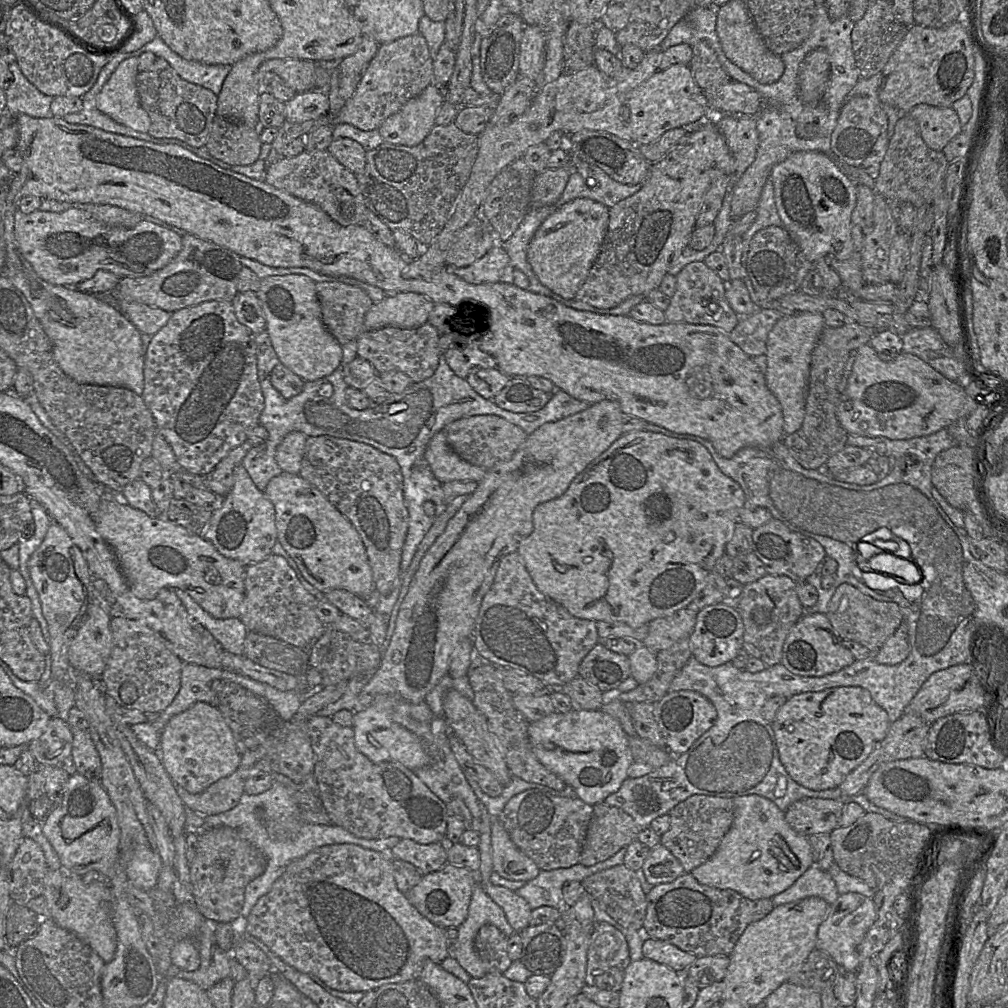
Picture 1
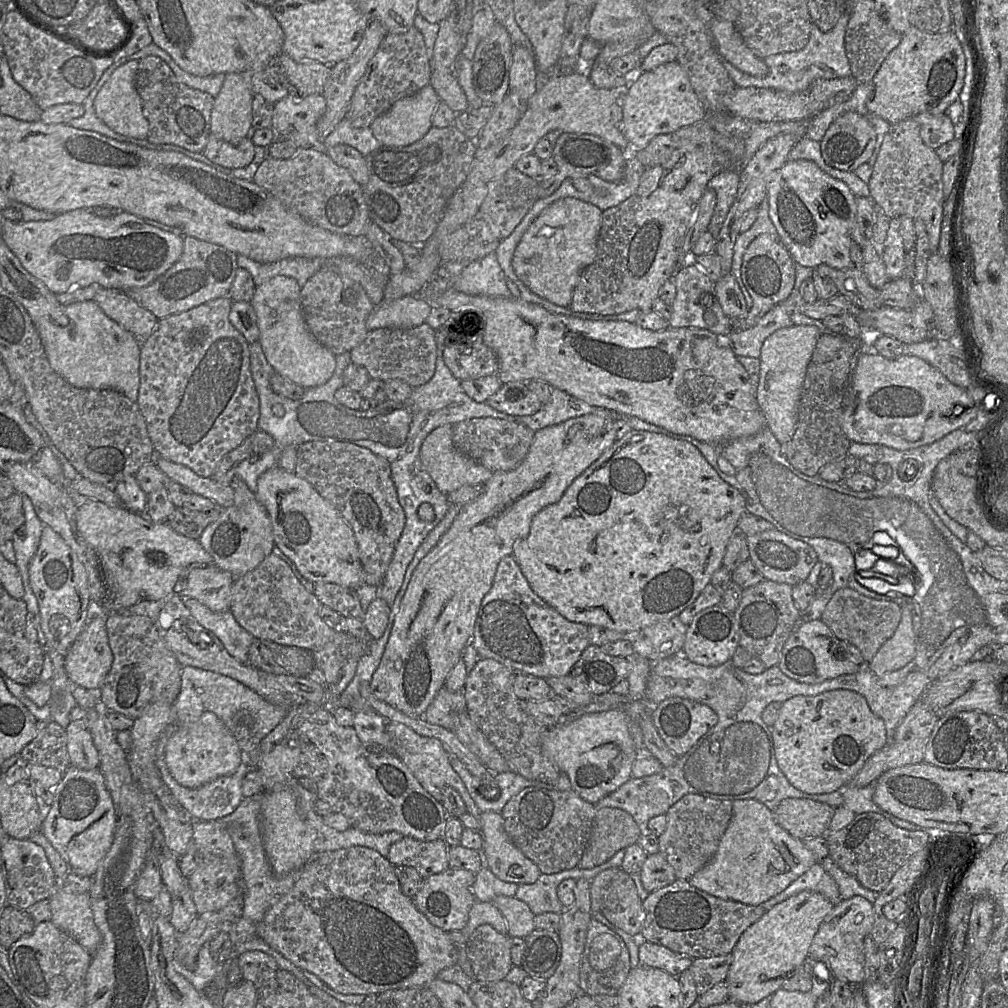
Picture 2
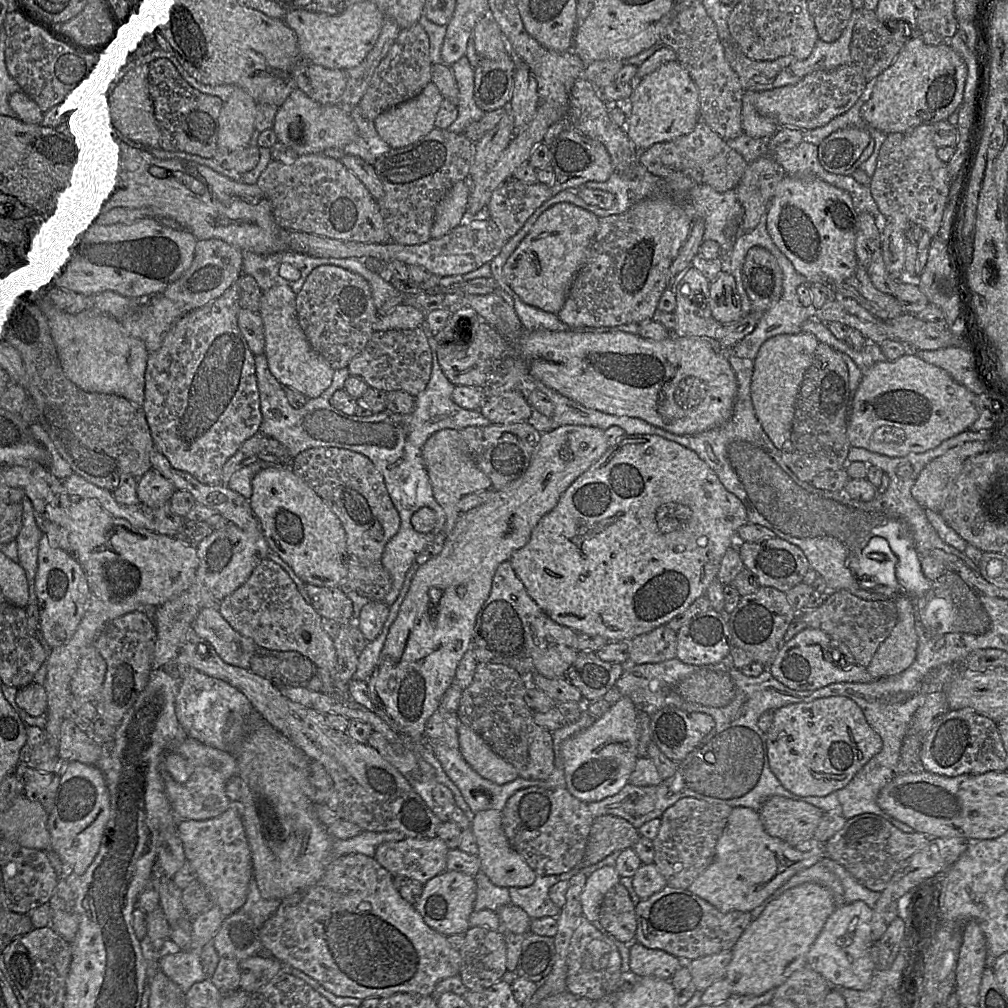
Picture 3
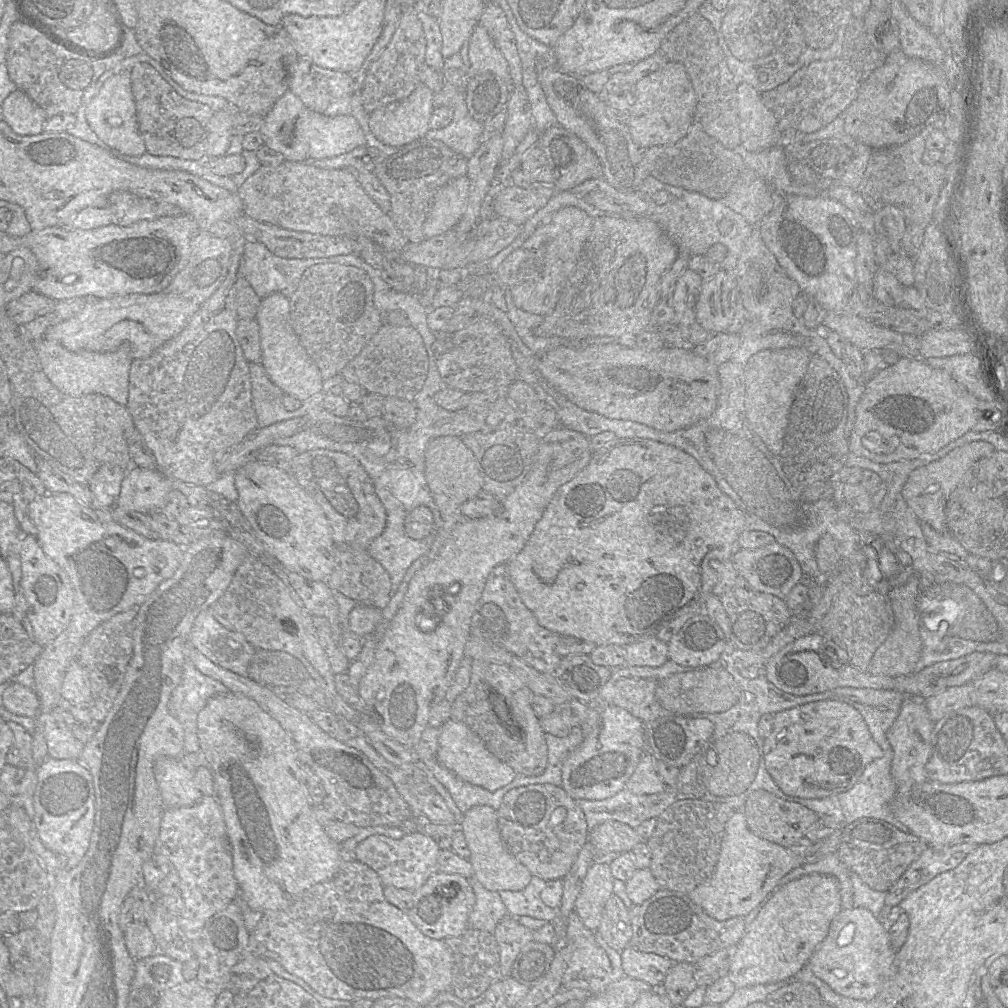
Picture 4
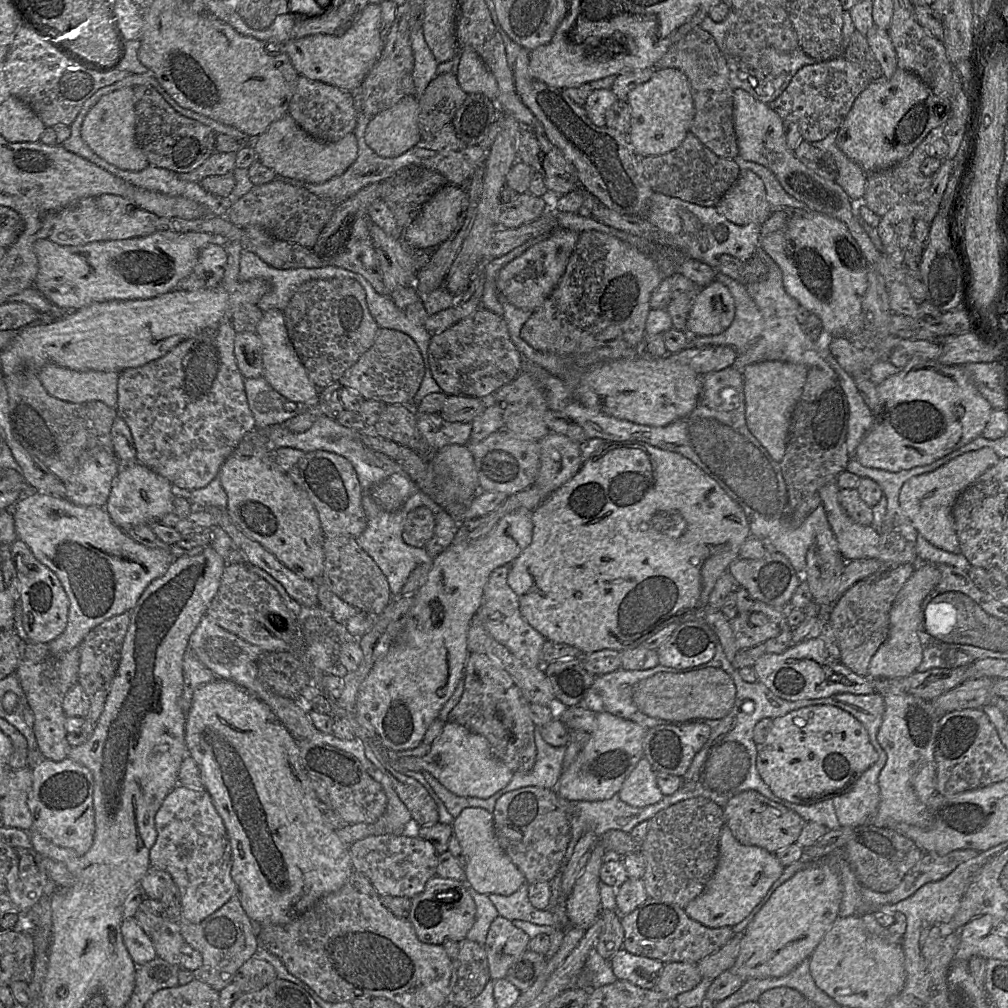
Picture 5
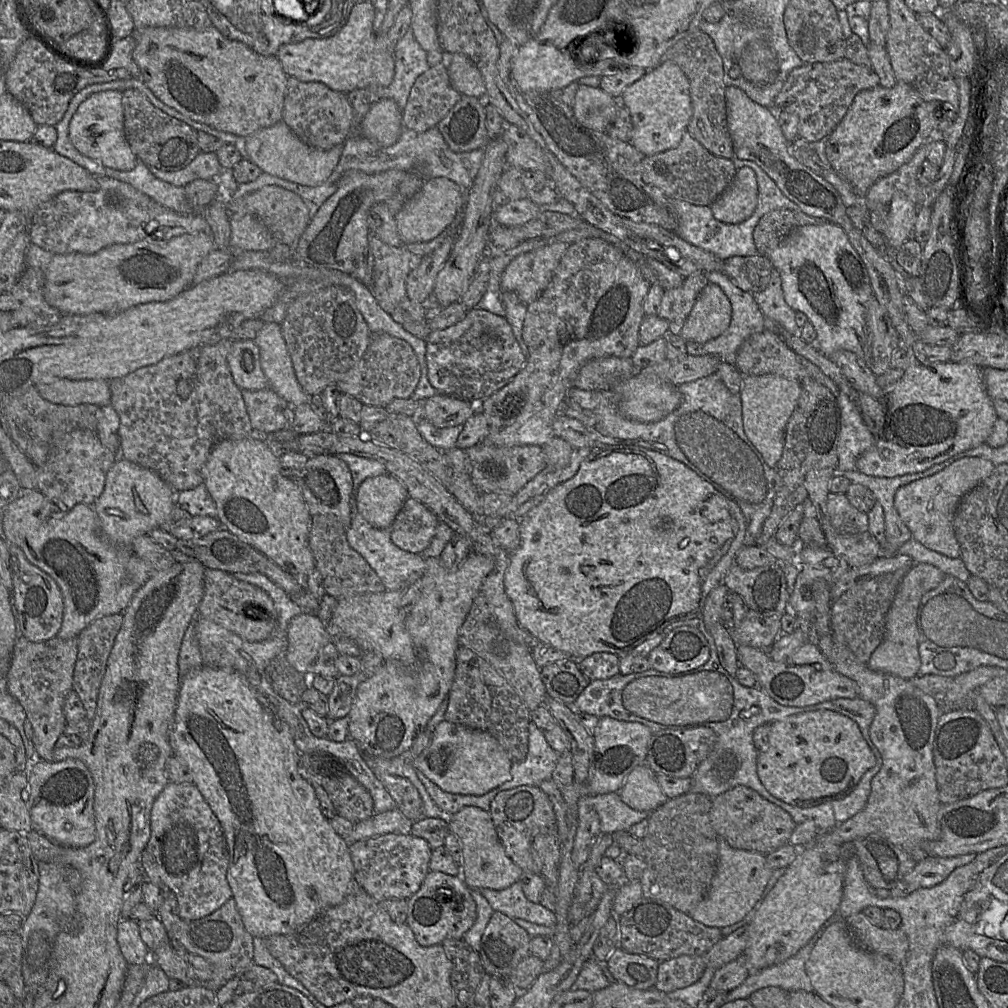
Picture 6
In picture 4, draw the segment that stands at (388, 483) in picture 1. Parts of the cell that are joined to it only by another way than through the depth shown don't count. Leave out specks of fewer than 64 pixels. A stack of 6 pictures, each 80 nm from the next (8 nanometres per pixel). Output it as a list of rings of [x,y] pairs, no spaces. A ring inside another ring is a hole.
[[[312,449],[298,453],[287,472],[323,509],[338,544],[348,544],[367,550],[386,526],[386,510],[375,492],[374,485],[361,463],[343,452]]]

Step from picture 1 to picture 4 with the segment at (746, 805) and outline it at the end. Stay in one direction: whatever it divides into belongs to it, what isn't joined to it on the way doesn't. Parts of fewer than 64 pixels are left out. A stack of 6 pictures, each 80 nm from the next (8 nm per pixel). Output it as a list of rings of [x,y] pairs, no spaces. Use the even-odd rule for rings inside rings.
[[[734,810],[726,822],[720,845],[719,858],[712,874],[688,895],[696,905],[700,906],[710,917],[718,921],[724,921],[733,917],[744,917],[756,907],[772,889],[781,887],[778,886],[779,881],[788,872],[806,863],[815,862],[828,853],[836,852],[840,836],[841,828],[835,830],[819,842],[813,843],[809,852],[805,856],[800,856],[792,853],[788,848],[756,836],[748,828],[742,810]]]

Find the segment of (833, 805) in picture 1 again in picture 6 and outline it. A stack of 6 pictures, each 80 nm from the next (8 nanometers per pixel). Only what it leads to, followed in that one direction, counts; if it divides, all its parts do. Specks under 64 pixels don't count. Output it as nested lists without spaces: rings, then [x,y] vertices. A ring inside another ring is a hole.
[[[735,786],[712,798],[710,822],[718,838],[723,838],[736,849],[756,851],[768,854],[788,843],[796,823],[792,817],[781,807],[761,797],[755,790],[746,786]]]

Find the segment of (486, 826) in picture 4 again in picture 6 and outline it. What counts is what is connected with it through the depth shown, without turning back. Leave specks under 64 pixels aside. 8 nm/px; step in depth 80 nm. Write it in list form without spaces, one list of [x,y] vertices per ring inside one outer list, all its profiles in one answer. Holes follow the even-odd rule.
[[[467,806],[448,816],[447,821],[449,832],[458,838],[461,845],[461,878],[467,887],[470,889],[502,890],[519,881],[523,871],[506,854],[488,811]]]

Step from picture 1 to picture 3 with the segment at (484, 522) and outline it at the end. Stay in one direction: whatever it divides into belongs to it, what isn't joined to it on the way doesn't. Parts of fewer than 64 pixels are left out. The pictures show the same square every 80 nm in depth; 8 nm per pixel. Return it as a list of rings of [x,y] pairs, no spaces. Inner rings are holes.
[[[565,425],[559,428],[553,429],[549,432],[542,433],[537,445],[537,449],[531,459],[531,462],[525,472],[516,480],[511,482],[508,486],[502,490],[491,490],[490,498],[483,504],[467,511],[461,512],[454,529],[446,537],[442,550],[439,554],[422,564],[416,570],[407,594],[401,606],[399,608],[398,615],[392,623],[384,646],[380,653],[377,664],[374,668],[372,675],[367,680],[367,684],[374,699],[375,703],[389,715],[394,721],[397,728],[409,736],[414,741],[424,740],[424,729],[427,720],[430,716],[439,708],[440,701],[443,694],[453,683],[456,669],[459,665],[459,661],[463,657],[464,653],[471,647],[471,641],[473,637],[473,631],[475,627],[476,617],[481,609],[482,605],[486,601],[491,591],[492,581],[497,567],[504,561],[509,560],[514,552],[525,546],[530,537],[533,529],[538,522],[550,512],[558,503],[561,495],[565,490],[581,475],[583,474],[592,464],[594,464],[608,449],[604,431],[599,428],[579,425]]]

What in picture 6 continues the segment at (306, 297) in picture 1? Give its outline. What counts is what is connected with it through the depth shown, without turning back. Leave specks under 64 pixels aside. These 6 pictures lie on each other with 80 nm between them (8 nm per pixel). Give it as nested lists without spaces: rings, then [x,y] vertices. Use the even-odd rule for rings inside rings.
[[[264,322],[254,340],[259,348],[261,368],[269,387],[289,405],[307,403],[311,396],[303,391],[297,381],[281,324]]]

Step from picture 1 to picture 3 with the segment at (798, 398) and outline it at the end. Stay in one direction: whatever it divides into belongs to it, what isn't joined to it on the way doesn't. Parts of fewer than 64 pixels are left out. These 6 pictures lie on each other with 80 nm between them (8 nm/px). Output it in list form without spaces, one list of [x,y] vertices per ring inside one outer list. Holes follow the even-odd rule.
[[[811,333],[777,335],[760,347],[753,360],[751,399],[755,414],[764,432],[780,451],[790,438],[796,400],[818,342],[816,336]]]

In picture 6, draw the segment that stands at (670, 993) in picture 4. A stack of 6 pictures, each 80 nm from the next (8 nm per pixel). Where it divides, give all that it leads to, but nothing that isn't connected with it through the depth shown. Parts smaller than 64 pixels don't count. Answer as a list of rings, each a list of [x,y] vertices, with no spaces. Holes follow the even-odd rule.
[[[681,955],[659,962],[654,988],[666,993],[696,983],[707,965],[704,956]]]

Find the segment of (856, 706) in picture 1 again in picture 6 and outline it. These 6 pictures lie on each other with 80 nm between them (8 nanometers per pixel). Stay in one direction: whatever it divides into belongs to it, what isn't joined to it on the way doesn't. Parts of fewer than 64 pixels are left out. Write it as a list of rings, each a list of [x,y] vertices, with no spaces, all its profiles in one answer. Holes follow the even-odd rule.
[[[816,710],[770,724],[767,745],[757,754],[757,775],[772,796],[807,808],[845,797],[875,762],[855,721],[835,711]]]

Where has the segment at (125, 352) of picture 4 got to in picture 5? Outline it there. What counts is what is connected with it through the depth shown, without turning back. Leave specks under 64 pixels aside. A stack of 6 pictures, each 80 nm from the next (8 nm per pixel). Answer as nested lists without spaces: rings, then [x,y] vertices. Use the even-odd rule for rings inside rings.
[[[54,363],[45,365],[38,377],[47,392],[71,403],[101,401],[117,407],[118,379],[116,371],[75,371]]]

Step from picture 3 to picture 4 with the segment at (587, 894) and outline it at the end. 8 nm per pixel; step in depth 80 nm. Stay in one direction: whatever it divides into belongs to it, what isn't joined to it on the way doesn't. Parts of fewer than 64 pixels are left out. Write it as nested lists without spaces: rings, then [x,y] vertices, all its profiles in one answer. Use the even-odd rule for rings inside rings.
[[[593,861],[583,880],[581,891],[575,901],[574,912],[584,925],[598,930],[603,907],[613,894],[614,877],[608,864]]]

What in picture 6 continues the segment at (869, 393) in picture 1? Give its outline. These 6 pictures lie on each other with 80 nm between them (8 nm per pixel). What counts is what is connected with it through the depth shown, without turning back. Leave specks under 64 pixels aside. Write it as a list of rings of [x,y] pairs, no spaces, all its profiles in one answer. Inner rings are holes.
[[[917,341],[908,349],[908,352],[909,363],[903,376],[898,381],[887,385],[885,388],[882,388],[881,401],[885,408],[885,423],[883,425],[883,431],[880,435],[876,435],[875,442],[871,448],[864,452],[857,460],[857,469],[866,475],[891,478],[924,471],[935,464],[945,461],[955,454],[973,449],[983,443],[986,443],[986,440],[998,418],[992,400],[990,399],[986,390],[982,375],[982,368],[971,363],[953,362],[951,360],[947,362],[931,362],[925,357],[924,354],[921,353],[921,348]]]

